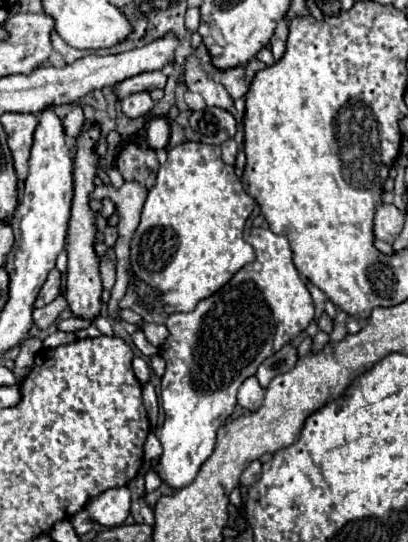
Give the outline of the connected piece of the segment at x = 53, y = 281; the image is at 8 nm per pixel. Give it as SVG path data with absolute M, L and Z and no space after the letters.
M56 268L48 274L48 280L44 282L44 286L42 286L42 290L40 290L38 298L36 298L36 308L42 308L42 306L50 304L58 296L58 290L60 290L60 284L62 284L60 278L62 276L60 276L60 272Z

